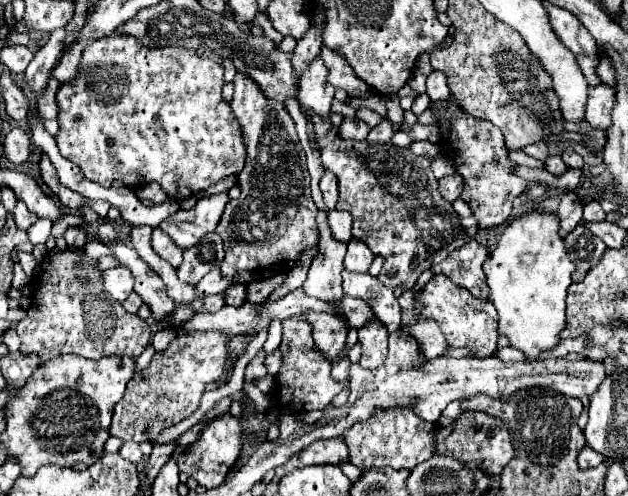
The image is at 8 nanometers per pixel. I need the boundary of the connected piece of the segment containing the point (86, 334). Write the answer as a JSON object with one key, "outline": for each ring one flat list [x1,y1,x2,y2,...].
{"outline":[[68,249,68,251,48,251,46,259,40,265,38,275,34,277,34,281,38,283,36,293,32,295,32,305,28,309,26,319,22,319,16,327,18,335,20,335,20,351,30,355,38,355,42,357,42,363,60,355,60,353,76,353,88,359,100,359,106,355,128,355,128,357,138,357,146,345,152,339,152,329,146,321,142,321,138,315,130,315,120,303,112,301,110,297,106,297,104,291,100,291,100,283,98,283,98,275,100,271,94,269,96,261,94,259,86,259,80,251]]}

